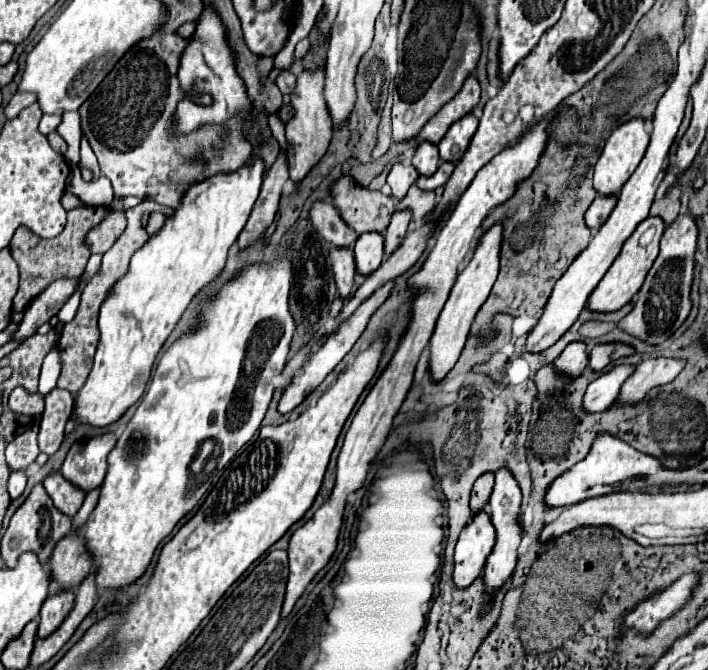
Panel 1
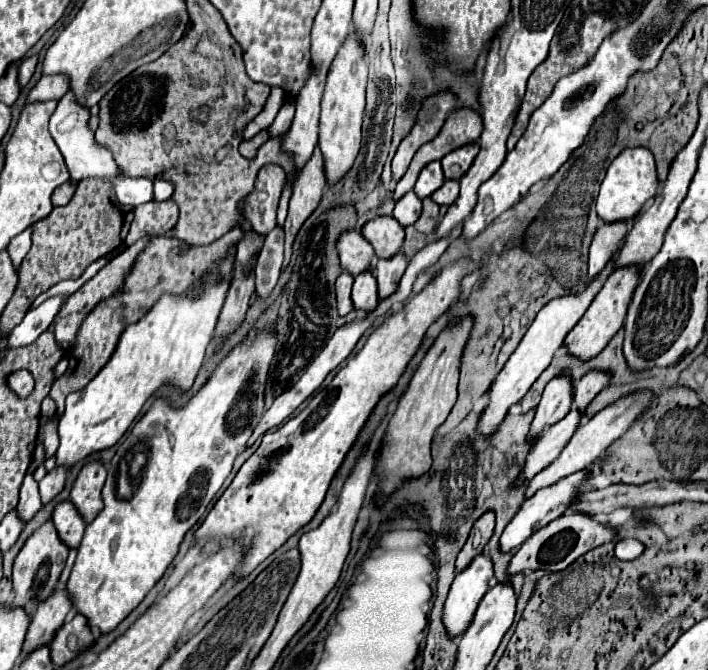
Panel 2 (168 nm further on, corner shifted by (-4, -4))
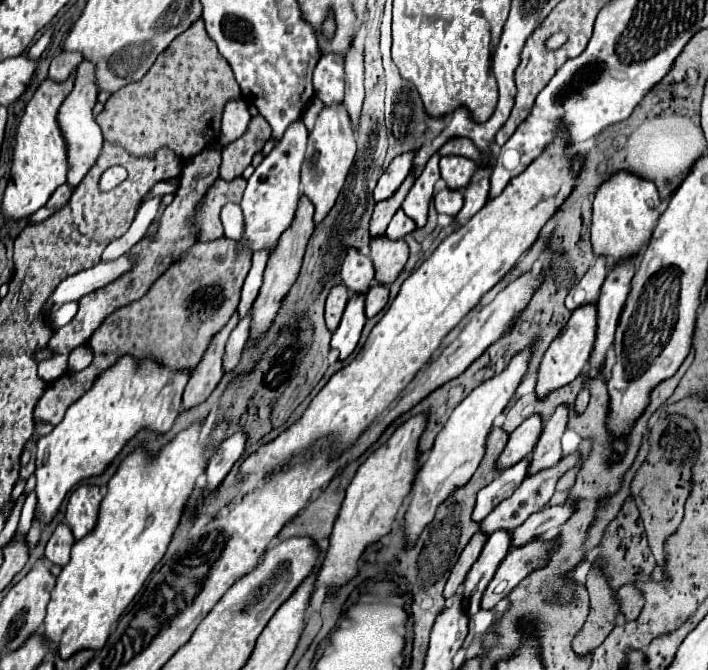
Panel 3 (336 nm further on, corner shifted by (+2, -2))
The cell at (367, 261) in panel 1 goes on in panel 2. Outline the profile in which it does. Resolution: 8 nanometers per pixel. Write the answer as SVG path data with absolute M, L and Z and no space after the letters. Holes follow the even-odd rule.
M367 269L355 277L351 299L353 299L355 309L361 309L361 311L373 311L375 309L379 295L377 295L377 279L375 279L371 269Z

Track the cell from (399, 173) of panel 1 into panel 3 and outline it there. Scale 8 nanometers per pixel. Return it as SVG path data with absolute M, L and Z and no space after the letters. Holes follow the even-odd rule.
M399 209L399 211L393 215L393 219L391 219L385 235L395 241L395 239L403 239L403 237L409 235L413 229L415 229L413 221L409 221L409 217L405 217L405 215L401 213L401 209Z

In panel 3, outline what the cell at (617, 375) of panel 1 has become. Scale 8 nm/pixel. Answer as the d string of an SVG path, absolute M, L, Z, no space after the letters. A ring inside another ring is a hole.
M519 461L517 465L513 465L513 469L505 469L505 473L499 473L487 487L479 491L477 505L471 515L473 521L485 519L503 499L513 495L513 491L525 479L525 465L529 465L529 461Z

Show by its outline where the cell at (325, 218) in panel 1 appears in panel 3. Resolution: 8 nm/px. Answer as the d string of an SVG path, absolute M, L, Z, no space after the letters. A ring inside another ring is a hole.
M351 249L345 257L345 265L341 269L343 285L359 295L365 295L371 289L375 277L375 269L369 257L363 257L359 251Z

